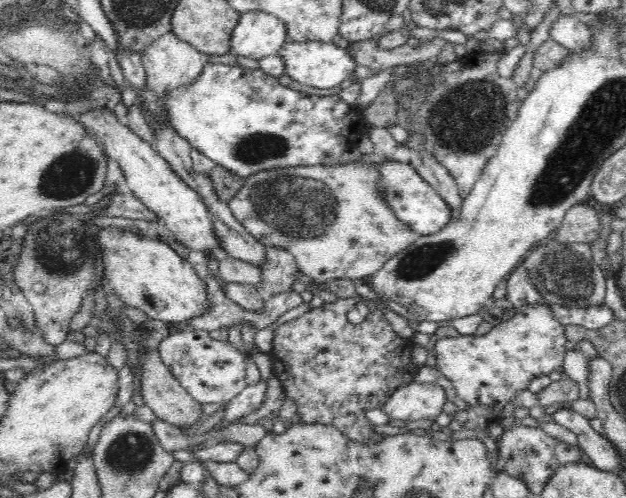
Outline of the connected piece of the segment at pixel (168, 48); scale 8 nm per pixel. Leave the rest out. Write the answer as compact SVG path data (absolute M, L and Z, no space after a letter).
M173 33L158 38L144 53L141 53L148 89L148 92L142 93L142 96L148 102L145 106L147 106L147 112L149 112L148 122L152 132L152 123L167 122L171 127L170 115L166 113L166 109L162 107L162 104L158 104L161 98L178 87L190 86L201 75L208 58L208 55L196 51L190 44L179 40Z

